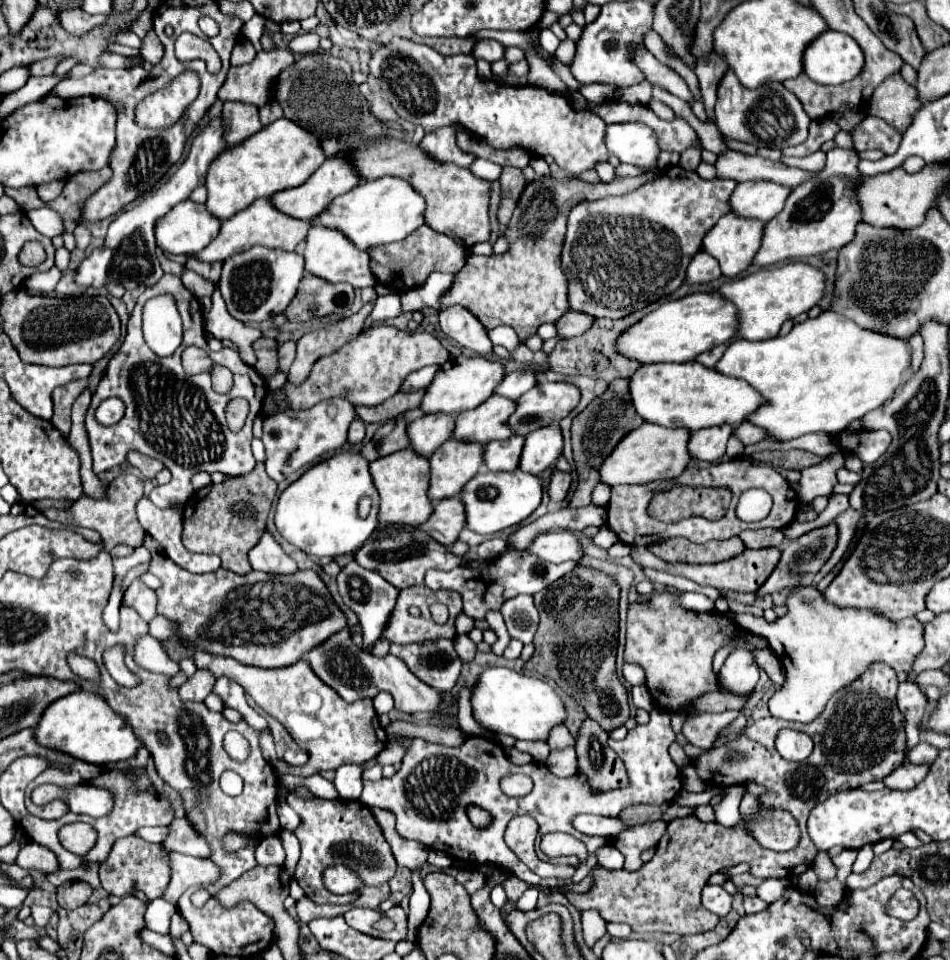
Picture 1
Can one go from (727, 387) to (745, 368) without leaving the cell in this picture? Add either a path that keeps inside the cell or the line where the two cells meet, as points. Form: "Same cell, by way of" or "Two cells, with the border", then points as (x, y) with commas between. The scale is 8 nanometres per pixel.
Two cells, with the border (715, 368), (726, 376), (745, 380), (766, 398), (767, 403), (758, 408), (758, 411), (748, 418), (748, 421)

